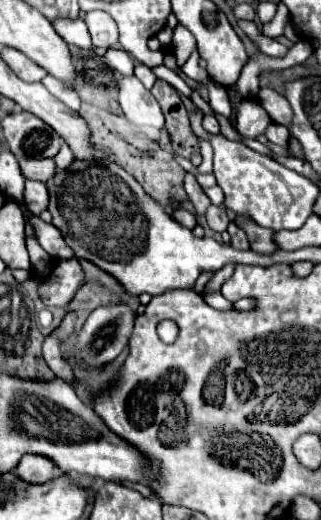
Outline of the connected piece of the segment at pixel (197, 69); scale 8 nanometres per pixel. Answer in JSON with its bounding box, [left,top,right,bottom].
[181,47,210,83]

